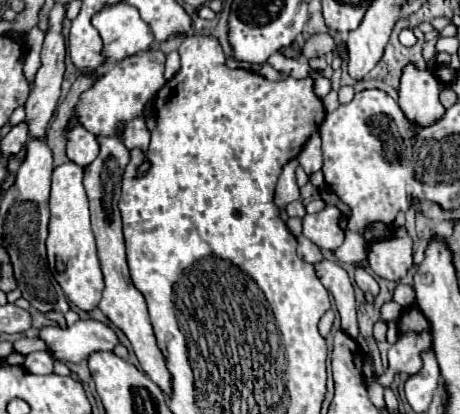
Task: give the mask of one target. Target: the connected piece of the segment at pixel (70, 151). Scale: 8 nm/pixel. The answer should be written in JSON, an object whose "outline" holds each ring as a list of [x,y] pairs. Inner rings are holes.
{"outline":[[[83,126],[71,128],[67,132],[67,156],[79,166],[87,166],[93,162],[99,154],[99,142],[97,136],[87,132]]]}

